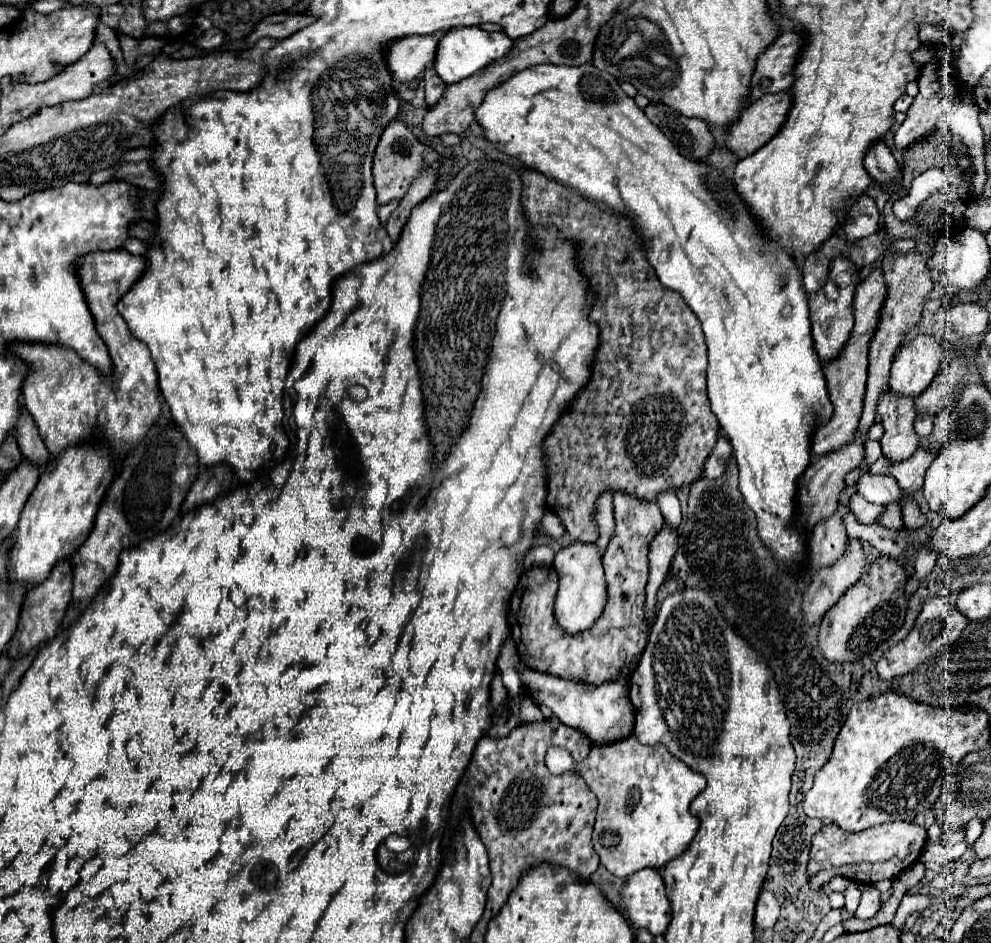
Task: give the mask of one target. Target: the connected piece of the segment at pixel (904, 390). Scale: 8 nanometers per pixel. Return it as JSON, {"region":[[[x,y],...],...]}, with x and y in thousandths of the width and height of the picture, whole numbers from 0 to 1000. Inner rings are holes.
{"region":[[[935,354],[925,356],[921,363],[907,369],[907,375],[899,388],[897,409],[907,420],[925,422],[931,414],[937,411],[952,384],[952,367]]]}

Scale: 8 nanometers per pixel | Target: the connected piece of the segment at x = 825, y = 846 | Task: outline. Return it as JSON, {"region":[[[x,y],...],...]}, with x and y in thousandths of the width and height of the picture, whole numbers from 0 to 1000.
{"region":[[[901,872],[901,874],[879,876],[879,878],[875,878],[871,882],[863,882],[863,884],[861,882],[855,884],[853,880],[847,880],[847,876],[843,876],[843,874],[835,874],[820,887],[814,927],[818,933],[828,923],[841,923],[841,927],[843,927],[845,920],[849,920],[849,918],[873,916],[873,929],[871,929],[871,923],[857,923],[859,927],[853,931],[863,933],[867,937],[883,937],[891,931],[899,933],[927,912],[933,891],[935,891],[933,878],[925,876],[921,872]]]}

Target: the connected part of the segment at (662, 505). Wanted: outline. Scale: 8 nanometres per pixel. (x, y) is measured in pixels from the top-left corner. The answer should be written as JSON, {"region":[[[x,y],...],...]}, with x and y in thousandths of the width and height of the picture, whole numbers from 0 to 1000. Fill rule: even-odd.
{"region":[[[671,522],[663,528],[665,532],[665,541],[669,545],[669,556],[677,558],[679,562],[685,560],[687,556],[687,537],[685,537],[685,528],[681,522]]]}

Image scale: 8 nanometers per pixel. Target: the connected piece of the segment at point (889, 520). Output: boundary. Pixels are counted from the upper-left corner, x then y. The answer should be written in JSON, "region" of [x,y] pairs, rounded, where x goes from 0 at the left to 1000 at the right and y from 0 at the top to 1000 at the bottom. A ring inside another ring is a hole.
{"region":[[[897,534],[893,545],[887,549],[887,556],[893,558],[893,560],[899,560],[899,562],[907,562],[911,558],[911,551],[909,551],[909,539],[905,534]]]}

